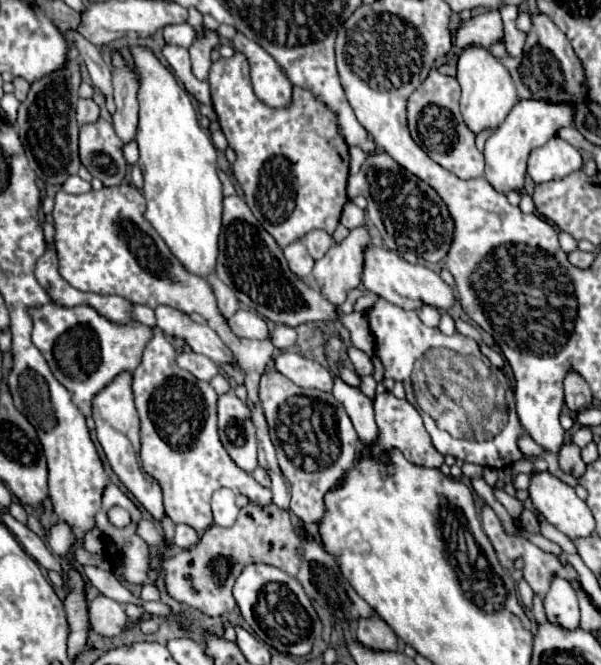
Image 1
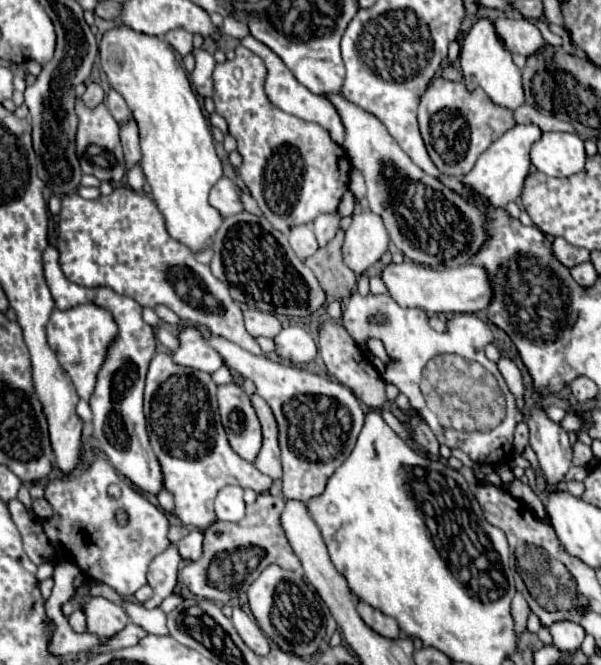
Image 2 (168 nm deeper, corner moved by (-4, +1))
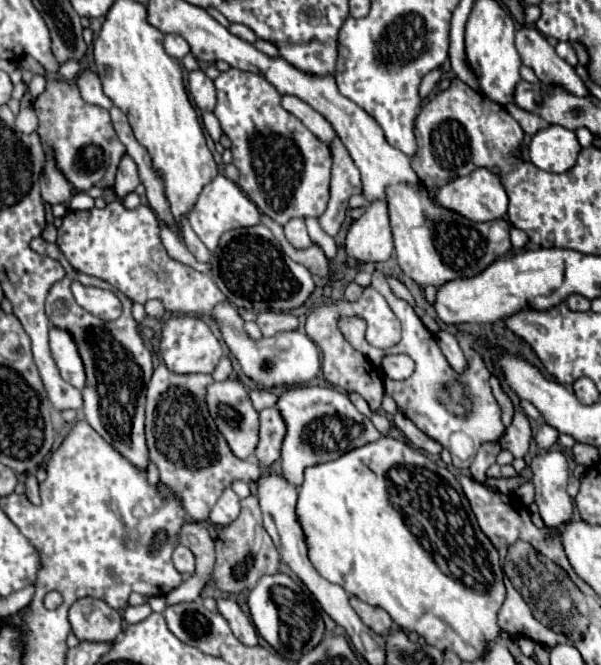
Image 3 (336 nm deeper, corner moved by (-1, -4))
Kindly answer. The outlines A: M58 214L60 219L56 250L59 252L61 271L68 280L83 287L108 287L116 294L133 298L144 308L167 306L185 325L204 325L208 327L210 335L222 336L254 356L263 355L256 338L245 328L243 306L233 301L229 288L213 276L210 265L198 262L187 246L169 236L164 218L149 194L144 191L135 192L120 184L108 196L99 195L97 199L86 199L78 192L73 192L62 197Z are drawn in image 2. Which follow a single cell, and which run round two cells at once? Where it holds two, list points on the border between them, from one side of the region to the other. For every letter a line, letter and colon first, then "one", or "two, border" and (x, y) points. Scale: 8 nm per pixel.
A: one

